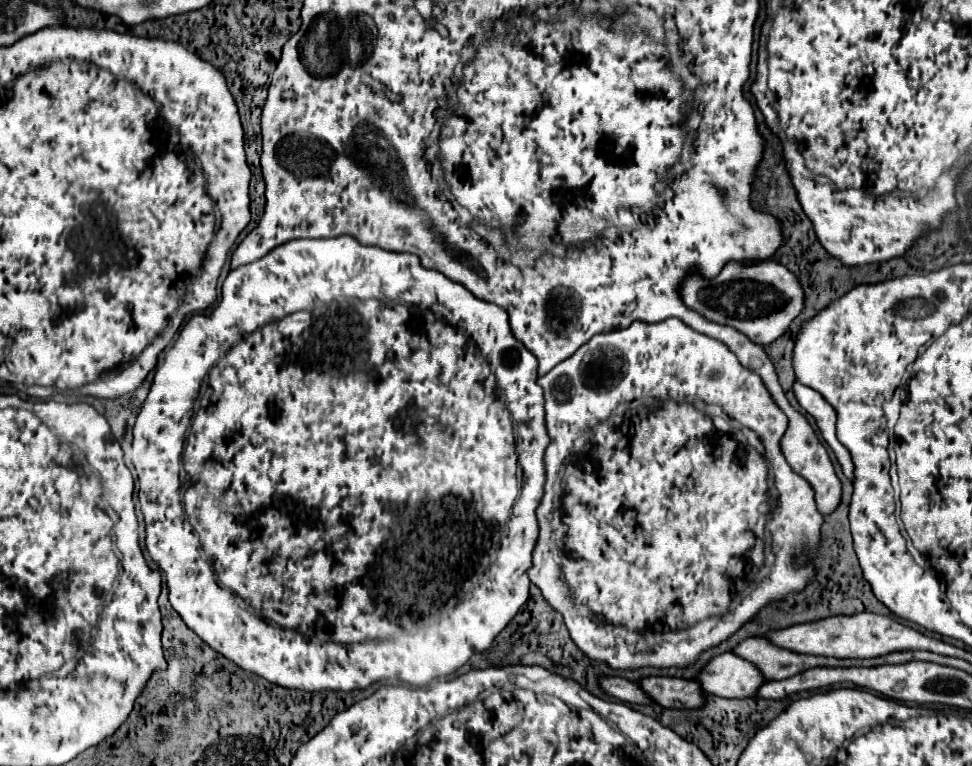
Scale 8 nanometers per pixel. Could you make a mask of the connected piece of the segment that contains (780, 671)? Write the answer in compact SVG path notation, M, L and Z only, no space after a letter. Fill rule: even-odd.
M746 638L732 652L752 662L760 670L764 680L784 680L814 666L872 666L872 660L836 660L794 654L772 646L766 638Z

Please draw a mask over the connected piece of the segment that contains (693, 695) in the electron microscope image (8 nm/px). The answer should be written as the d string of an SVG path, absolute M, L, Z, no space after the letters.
M648 676L642 678L638 686L654 700L654 704L660 704L662 708L698 708L704 704L704 694L694 680Z

